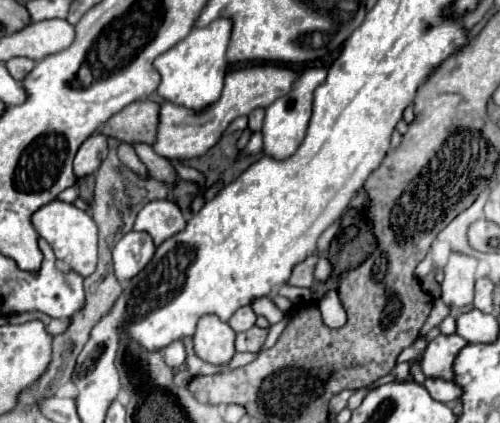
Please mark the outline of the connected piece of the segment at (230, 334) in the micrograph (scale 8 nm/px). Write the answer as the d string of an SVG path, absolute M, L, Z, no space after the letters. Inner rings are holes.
M207 314L199 320L197 324L197 332L193 334L193 344L195 344L195 354L211 364L225 364L231 360L231 356L235 354L235 332L231 330L231 326L227 322L223 322L219 316L215 314Z

